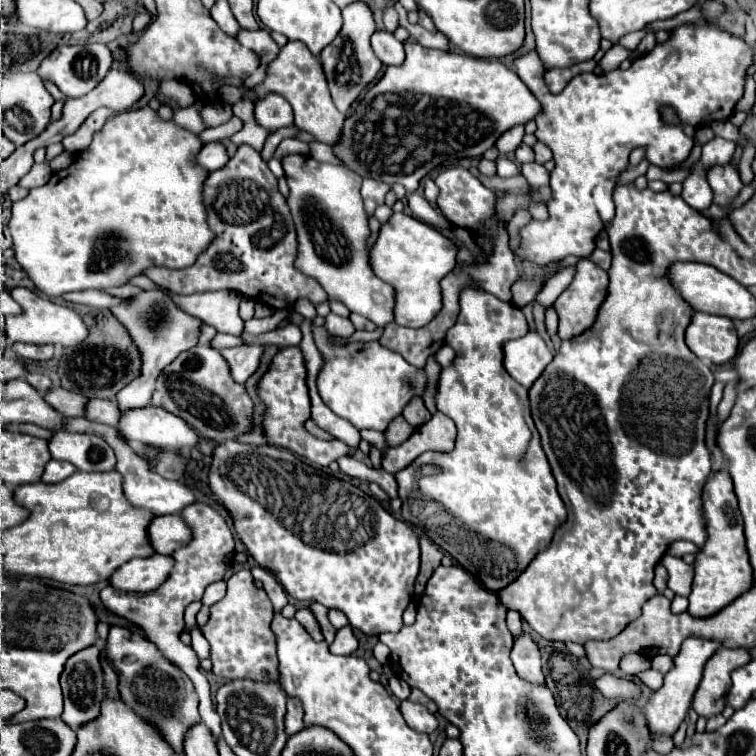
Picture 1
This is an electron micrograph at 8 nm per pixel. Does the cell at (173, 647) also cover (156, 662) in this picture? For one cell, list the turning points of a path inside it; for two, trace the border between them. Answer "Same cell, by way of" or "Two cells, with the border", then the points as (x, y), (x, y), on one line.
Two cells, with the border (146, 637), (155, 644), (165, 658), (168, 658), (174, 665), (177, 665), (193, 683), (195, 692), (200, 700), (198, 711), (201, 721)

